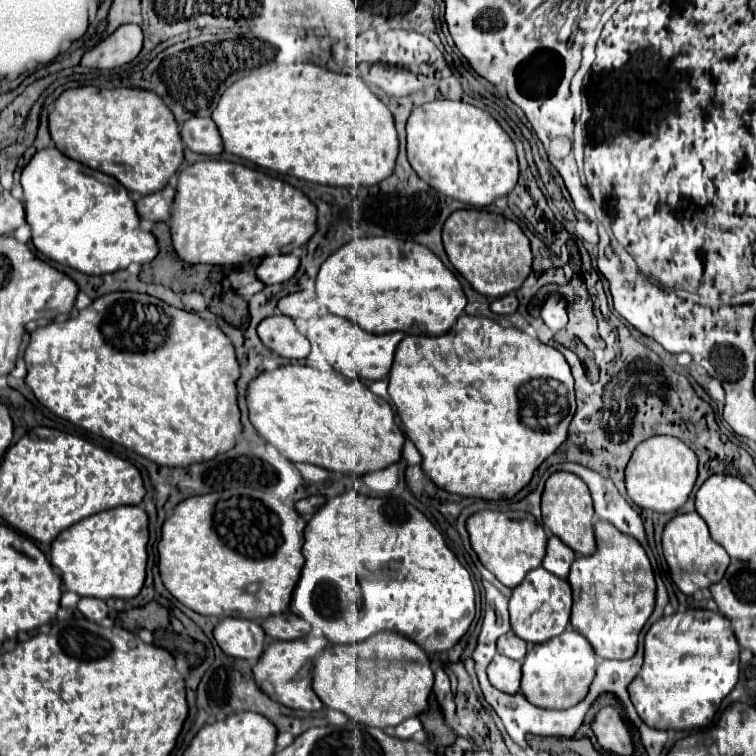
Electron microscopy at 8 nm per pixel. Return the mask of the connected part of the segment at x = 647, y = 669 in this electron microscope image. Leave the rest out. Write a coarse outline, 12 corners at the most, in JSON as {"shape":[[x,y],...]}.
{"shape":[[687,609],[645,635],[629,687],[653,729],[711,725],[739,679],[731,621]]}

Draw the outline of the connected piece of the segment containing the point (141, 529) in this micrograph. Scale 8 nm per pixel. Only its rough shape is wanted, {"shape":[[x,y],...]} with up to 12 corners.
{"shape":[[141,505],[61,531],[51,565],[67,591],[131,599],[145,583]]}

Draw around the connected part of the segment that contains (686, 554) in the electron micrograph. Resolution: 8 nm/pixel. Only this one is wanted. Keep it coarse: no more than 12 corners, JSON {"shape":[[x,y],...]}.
{"shape":[[699,513],[663,531],[673,583],[693,595],[729,565]]}

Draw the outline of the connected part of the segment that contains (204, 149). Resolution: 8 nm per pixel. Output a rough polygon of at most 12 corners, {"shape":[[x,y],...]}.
{"shape":[[195,117],[181,137],[195,153],[219,155],[223,139],[215,121]]}

